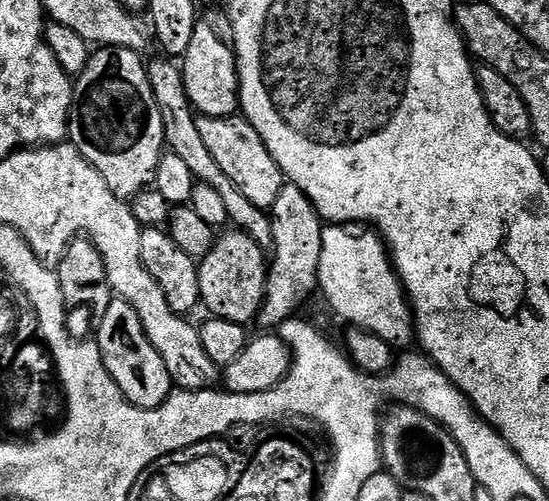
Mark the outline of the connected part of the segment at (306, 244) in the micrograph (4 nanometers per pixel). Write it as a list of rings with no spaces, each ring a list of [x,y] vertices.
[[[287,182],[284,183],[281,194],[277,194],[277,202],[272,208],[269,209],[269,215],[271,217],[271,248],[273,253],[275,252],[275,257],[272,255],[269,260],[269,271],[267,274],[267,293],[263,299],[263,309],[259,311],[257,317],[257,324],[260,324],[260,329],[263,330],[275,330],[278,329],[279,325],[284,324],[285,321],[292,319],[296,315],[295,312],[311,295],[316,295],[318,286],[319,286],[319,263],[321,262],[321,238],[323,237],[323,230],[325,227],[324,221],[321,219],[319,212],[315,208],[314,204],[311,203],[311,200],[305,194],[305,190],[301,190],[298,186],[293,183]]]

